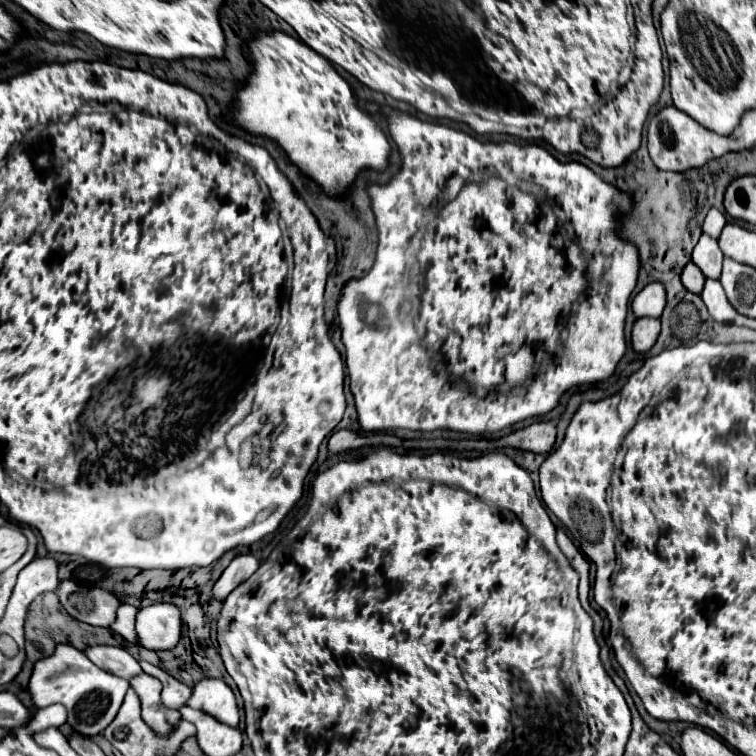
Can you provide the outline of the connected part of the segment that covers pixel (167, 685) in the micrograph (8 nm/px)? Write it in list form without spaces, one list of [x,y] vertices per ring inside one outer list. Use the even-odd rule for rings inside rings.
[[[141,661],[141,669],[153,677],[157,677],[163,683],[163,691],[161,691],[161,700],[164,707],[173,710],[180,710],[181,707],[187,705],[187,700],[191,697],[192,689],[187,687],[181,681],[177,681],[175,677],[171,677],[167,671]]]

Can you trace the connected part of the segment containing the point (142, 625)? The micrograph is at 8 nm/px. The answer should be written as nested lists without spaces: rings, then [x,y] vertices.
[[[155,603],[137,613],[139,645],[171,649],[181,637],[181,611],[171,603]]]

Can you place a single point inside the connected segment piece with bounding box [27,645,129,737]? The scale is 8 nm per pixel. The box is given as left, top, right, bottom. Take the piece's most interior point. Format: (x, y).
(67, 676)

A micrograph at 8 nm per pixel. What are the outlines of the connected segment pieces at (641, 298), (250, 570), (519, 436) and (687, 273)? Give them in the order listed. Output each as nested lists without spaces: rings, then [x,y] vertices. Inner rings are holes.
[[[659,281],[649,283],[643,291],[639,291],[631,303],[633,313],[637,317],[661,317],[665,307],[665,285]]]
[[[237,555],[229,567],[221,573],[221,577],[215,581],[211,593],[217,601],[225,601],[225,597],[243,581],[247,581],[259,567],[259,561],[253,555]]]
[[[552,422],[533,423],[521,431],[509,435],[509,443],[517,449],[533,453],[550,453],[557,437],[556,426]]]
[[[687,263],[685,265],[683,275],[681,275],[681,281],[693,293],[701,293],[703,291],[703,285],[705,285],[703,273],[699,273],[699,267],[695,267],[695,263]]]

